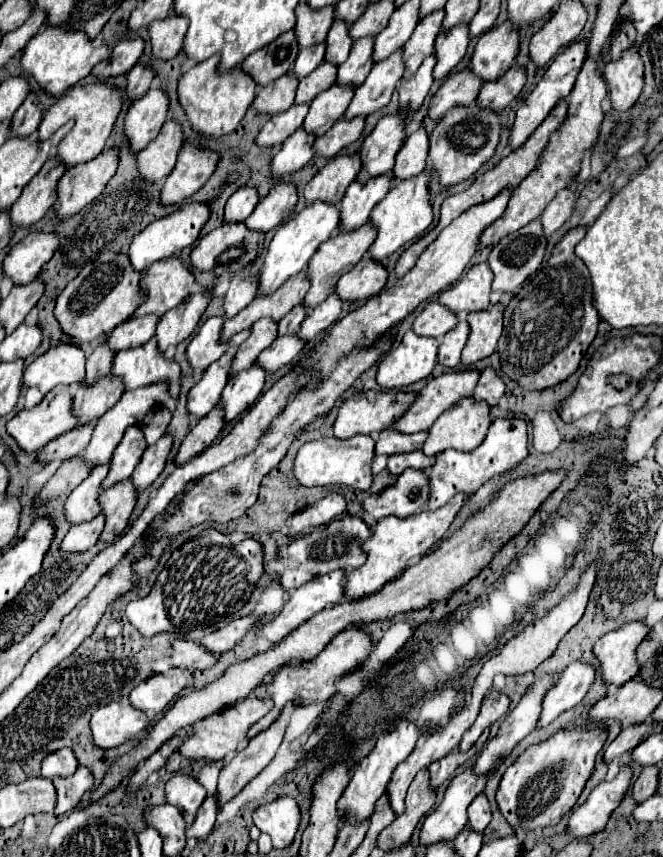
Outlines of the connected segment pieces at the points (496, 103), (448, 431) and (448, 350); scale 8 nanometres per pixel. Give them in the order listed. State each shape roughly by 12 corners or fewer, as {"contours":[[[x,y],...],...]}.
{"contours":[[[514,66],[502,78],[486,82],[476,98],[480,108],[500,112],[526,82]],[[466,396],[432,424],[422,450],[470,452],[490,406]],[[468,322],[440,338],[438,362],[454,368],[460,364],[468,342]]]}

